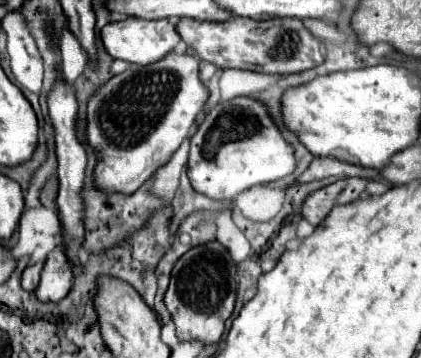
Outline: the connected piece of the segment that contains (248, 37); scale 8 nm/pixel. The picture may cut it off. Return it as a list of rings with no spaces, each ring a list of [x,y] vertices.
[[[233,17],[225,23],[181,19],[177,31],[187,45],[193,45],[203,61],[217,67],[249,69],[257,73],[301,73],[313,69],[325,61],[321,53],[321,41],[311,35],[301,19],[269,19],[255,21],[247,17]]]

